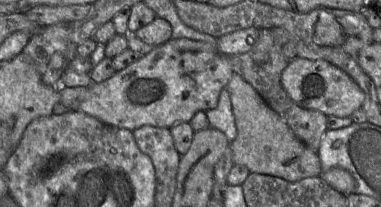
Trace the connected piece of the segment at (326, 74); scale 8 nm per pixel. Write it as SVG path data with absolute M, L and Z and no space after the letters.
M295 58L283 70L281 84L298 106L321 111L326 116L350 117L364 102L365 95L360 87L344 71L325 60Z

